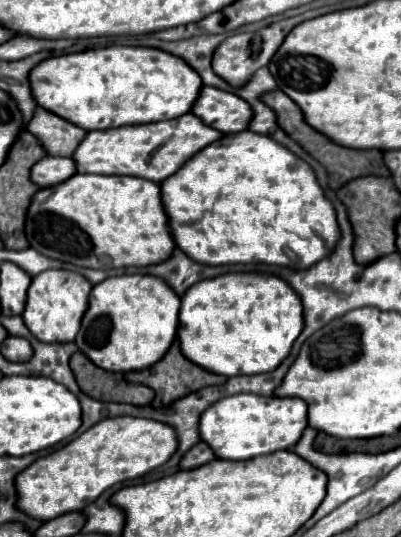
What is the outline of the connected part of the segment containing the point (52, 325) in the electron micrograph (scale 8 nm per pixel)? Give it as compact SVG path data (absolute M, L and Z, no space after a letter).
M48 269L32 279L22 319L26 327L32 331L32 335L44 343L74 341L80 329L80 319L88 307L90 291L92 291L92 283L80 273L64 271L64 269Z

